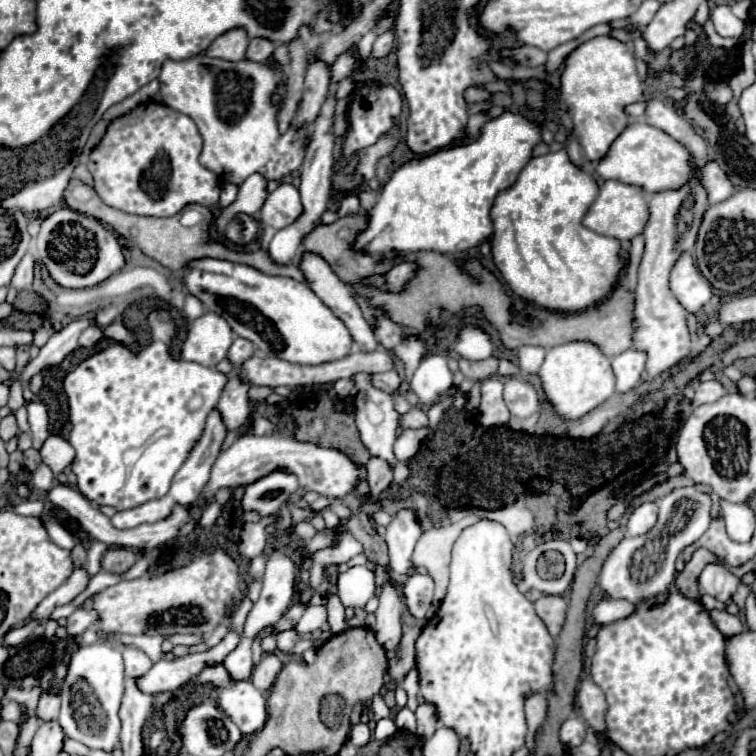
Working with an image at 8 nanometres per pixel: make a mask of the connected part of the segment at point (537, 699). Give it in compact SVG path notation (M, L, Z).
M533 694L531 698L527 698L525 714L527 714L527 724L529 724L529 744L531 744L537 728L547 718L547 698L543 694Z

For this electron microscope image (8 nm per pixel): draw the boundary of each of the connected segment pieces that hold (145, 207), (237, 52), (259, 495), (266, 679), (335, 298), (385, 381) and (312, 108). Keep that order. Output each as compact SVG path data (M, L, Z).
M149 100L131 112L115 118L109 126L101 142L91 150L87 168L93 174L93 188L101 196L101 200L117 210L139 214L139 216L175 216L187 204L201 204L213 208L219 202L221 182L217 174L199 164L203 138L197 130L197 124L173 108Z
M233 28L217 36L207 48L207 54L211 54L213 58L223 58L223 60L241 60L245 56L247 44L249 44L249 36L245 28Z
M275 470L245 486L241 506L245 512L255 512L261 518L273 516L281 520L281 506L297 492L297 488L299 480L293 472Z
M275 652L265 654L265 658L253 668L253 676L251 676L253 686L267 692L271 688L271 684L275 682L281 668L283 668L283 660Z
M301 252L297 266L299 266L299 270L303 272L305 282L309 284L309 288L311 288L311 290L323 300L323 304L329 306L331 312L333 312L339 320L343 320L343 324L349 328L349 332L351 332L355 344L359 346L359 350L361 350L361 352L373 352L373 350L377 350L377 338L375 338L371 326L367 324L367 320L363 318L361 306L359 306L357 300L353 298L351 288L333 272L333 268L331 268L319 254L315 254L315 252Z
M391 370L391 372L383 372L383 374L375 374L373 382L375 382L375 386L379 386L379 390L387 390L389 394L393 394L399 388L401 378L395 370Z
M321 60L311 62L311 66L307 66L305 92L303 92L299 112L295 114L295 126L313 124L315 116L319 114L319 106L323 104L323 98L327 94L327 82L329 82L327 64Z

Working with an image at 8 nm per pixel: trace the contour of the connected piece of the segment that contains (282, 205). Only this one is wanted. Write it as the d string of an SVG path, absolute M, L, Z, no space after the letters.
M279 184L265 200L259 218L265 226L271 226L275 230L281 230L295 222L299 214L303 212L299 192L293 184Z

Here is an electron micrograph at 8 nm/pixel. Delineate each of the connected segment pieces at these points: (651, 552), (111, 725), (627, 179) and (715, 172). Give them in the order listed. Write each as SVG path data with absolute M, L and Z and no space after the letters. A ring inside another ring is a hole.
M695 486L679 488L657 500L659 520L653 530L639 538L625 536L619 546L609 554L603 570L599 574L601 590L615 600L629 600L631 604L641 604L653 596L665 594L675 580L675 560L681 552L699 540L711 524L711 498L699 492Z
M99 640L91 646L81 646L69 662L65 684L59 692L61 696L61 714L59 726L67 738L73 738L87 748L113 752L121 748L119 732L119 706L125 692L125 672L121 648L111 640Z
M629 122L625 130L613 140L607 154L597 162L595 174L603 180L619 180L623 184L641 186L645 192L653 194L659 190L683 186L683 182L687 182L687 178L693 174L689 160L691 156L687 154L687 148L675 142L669 134L663 134L663 130L645 122Z
M709 162L705 168L699 170L703 186L707 186L709 192L709 204L717 204L731 196L731 182L727 182L727 174L717 166L717 162Z

